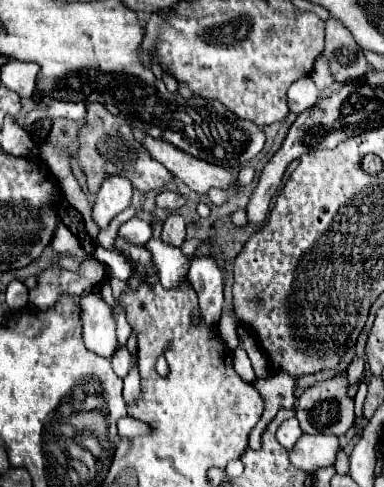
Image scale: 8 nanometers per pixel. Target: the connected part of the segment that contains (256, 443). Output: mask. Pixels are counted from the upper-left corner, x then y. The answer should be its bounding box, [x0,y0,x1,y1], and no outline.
[248,373,296,451]

